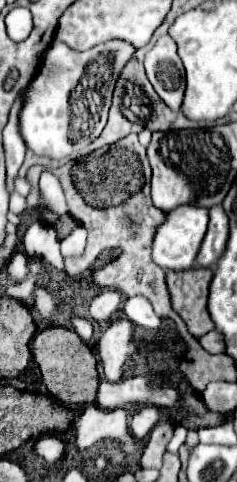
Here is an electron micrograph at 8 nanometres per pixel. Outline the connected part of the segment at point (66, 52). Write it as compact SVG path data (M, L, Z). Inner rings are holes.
M111 40L87 52L73 52L67 44L53 41L43 58L35 80L27 86L27 100L21 110L21 134L27 148L39 156L55 160L75 160L91 144L107 122L113 86L135 48L127 42Z

